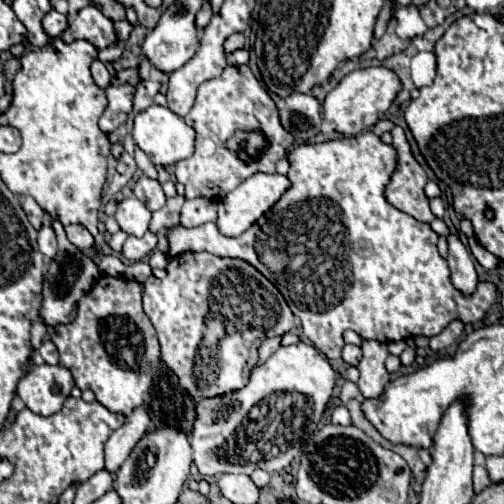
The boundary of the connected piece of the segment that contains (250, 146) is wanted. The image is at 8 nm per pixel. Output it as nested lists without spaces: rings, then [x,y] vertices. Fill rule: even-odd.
[[[228,65],[220,77],[202,83],[184,123],[196,131],[194,155],[174,165],[176,179],[186,187],[186,199],[224,199],[250,175],[258,171],[274,173],[276,161],[286,157],[286,147],[294,143],[294,137],[280,125],[272,97],[262,89],[248,65]]]

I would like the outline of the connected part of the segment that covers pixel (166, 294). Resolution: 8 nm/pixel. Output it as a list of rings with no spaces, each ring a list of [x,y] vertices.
[[[184,253],[184,255],[178,255],[178,257],[172,257],[168,261],[168,267],[166,267],[166,277],[164,279],[156,279],[154,275],[150,275],[146,281],[144,281],[144,313],[150,317],[156,333],[158,333],[158,339],[160,339],[160,347],[162,347],[162,361],[176,373],[178,381],[180,381],[180,387],[186,389],[190,393],[190,397],[194,399],[212,399],[216,395],[224,395],[228,391],[240,391],[240,387],[244,387],[250,379],[250,373],[252,373],[252,367],[256,367],[258,363],[258,347],[264,339],[272,337],[272,335],[284,335],[292,329],[296,329],[296,323],[294,323],[294,315],[288,307],[288,303],[284,301],[284,297],[280,295],[280,291],[262,275],[258,273],[252,265],[248,265],[246,261],[242,259],[222,259],[222,257],[216,257],[212,253]]]

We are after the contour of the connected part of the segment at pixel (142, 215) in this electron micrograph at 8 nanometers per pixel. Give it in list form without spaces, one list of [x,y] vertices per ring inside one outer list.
[[[128,197],[128,199],[124,199],[124,201],[118,203],[116,221],[118,221],[118,225],[120,225],[120,229],[124,233],[140,237],[140,235],[144,235],[148,231],[150,211],[136,197]]]

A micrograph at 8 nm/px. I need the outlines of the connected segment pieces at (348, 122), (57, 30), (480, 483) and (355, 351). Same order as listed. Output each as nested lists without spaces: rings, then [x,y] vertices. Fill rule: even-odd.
[[[368,67],[348,73],[340,85],[326,97],[322,113],[326,119],[336,123],[342,135],[358,135],[368,131],[376,121],[384,117],[396,95],[400,93],[400,79],[388,71],[388,67]]]
[[[50,11],[44,19],[42,19],[42,27],[50,37],[60,37],[60,33],[68,27],[68,15],[62,15],[58,11]]]
[[[474,467],[474,493],[478,495],[488,485],[490,485],[490,479],[486,473],[486,467]]]
[[[344,345],[342,349],[342,359],[348,363],[348,365],[358,365],[360,359],[362,359],[362,349],[356,347],[356,345]]]

